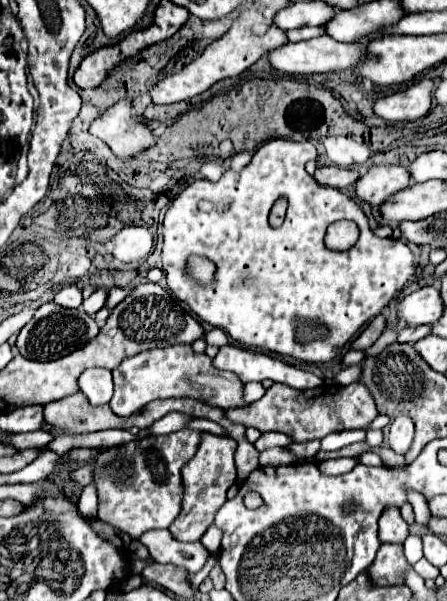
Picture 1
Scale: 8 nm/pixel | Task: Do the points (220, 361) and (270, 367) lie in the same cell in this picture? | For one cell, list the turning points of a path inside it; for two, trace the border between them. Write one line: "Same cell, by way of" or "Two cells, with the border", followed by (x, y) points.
Same cell, by way of (250, 369)

